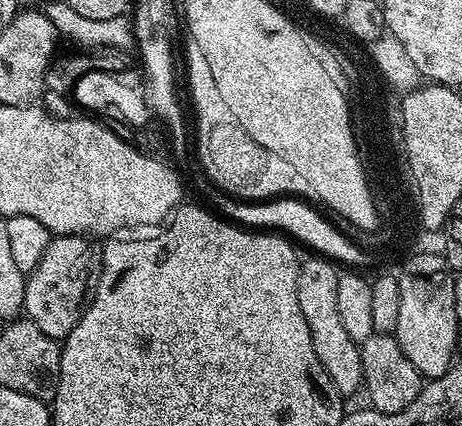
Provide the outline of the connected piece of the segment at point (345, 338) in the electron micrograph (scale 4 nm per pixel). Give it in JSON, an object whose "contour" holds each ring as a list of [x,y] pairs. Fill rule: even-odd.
{"contour":[[[305,258],[298,269],[298,305],[302,305],[302,317],[306,317],[306,325],[314,341],[314,353],[318,353],[322,369],[326,369],[330,381],[341,396],[349,397],[348,395],[354,394],[356,390],[361,390],[364,374],[360,344],[350,337],[350,333],[346,333],[342,326],[342,317],[338,313],[338,281],[341,272],[331,259],[312,258],[314,259]]]}

